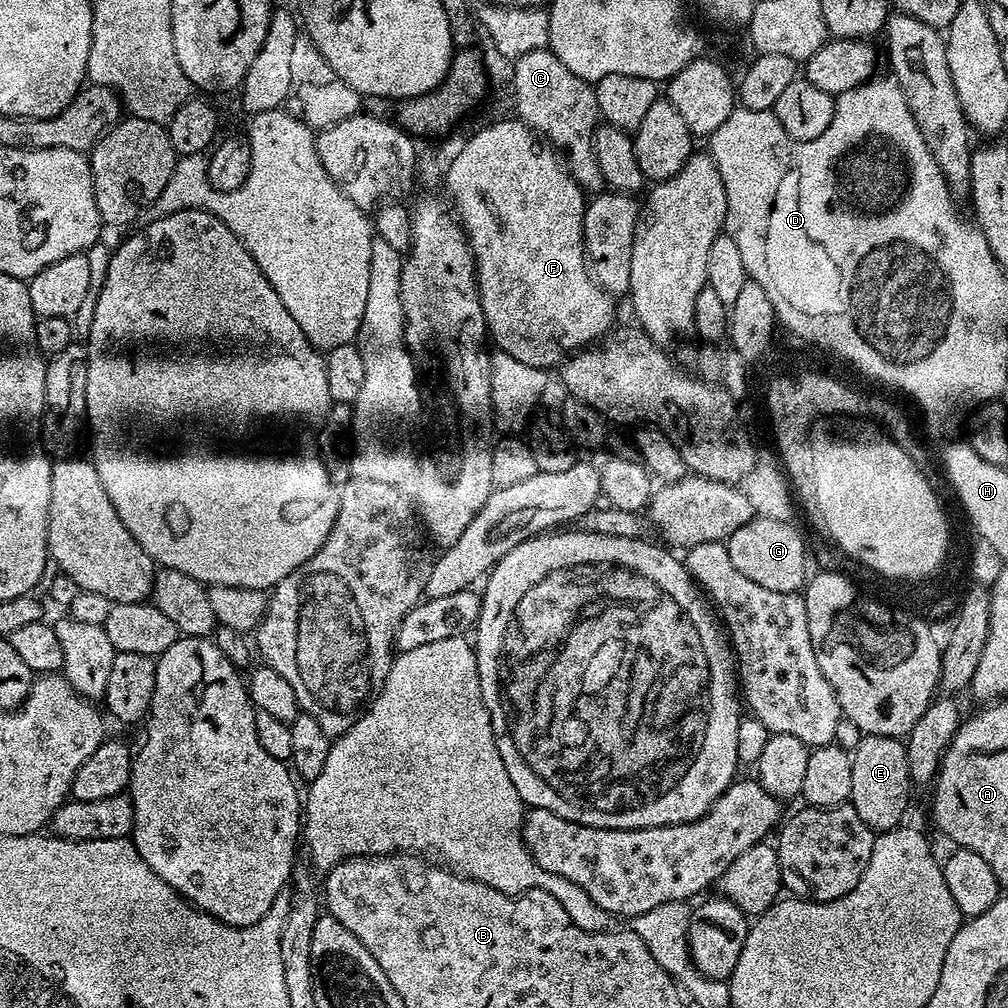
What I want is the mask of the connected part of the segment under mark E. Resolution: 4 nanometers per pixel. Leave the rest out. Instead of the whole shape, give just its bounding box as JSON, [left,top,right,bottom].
[850,735,914,833]

